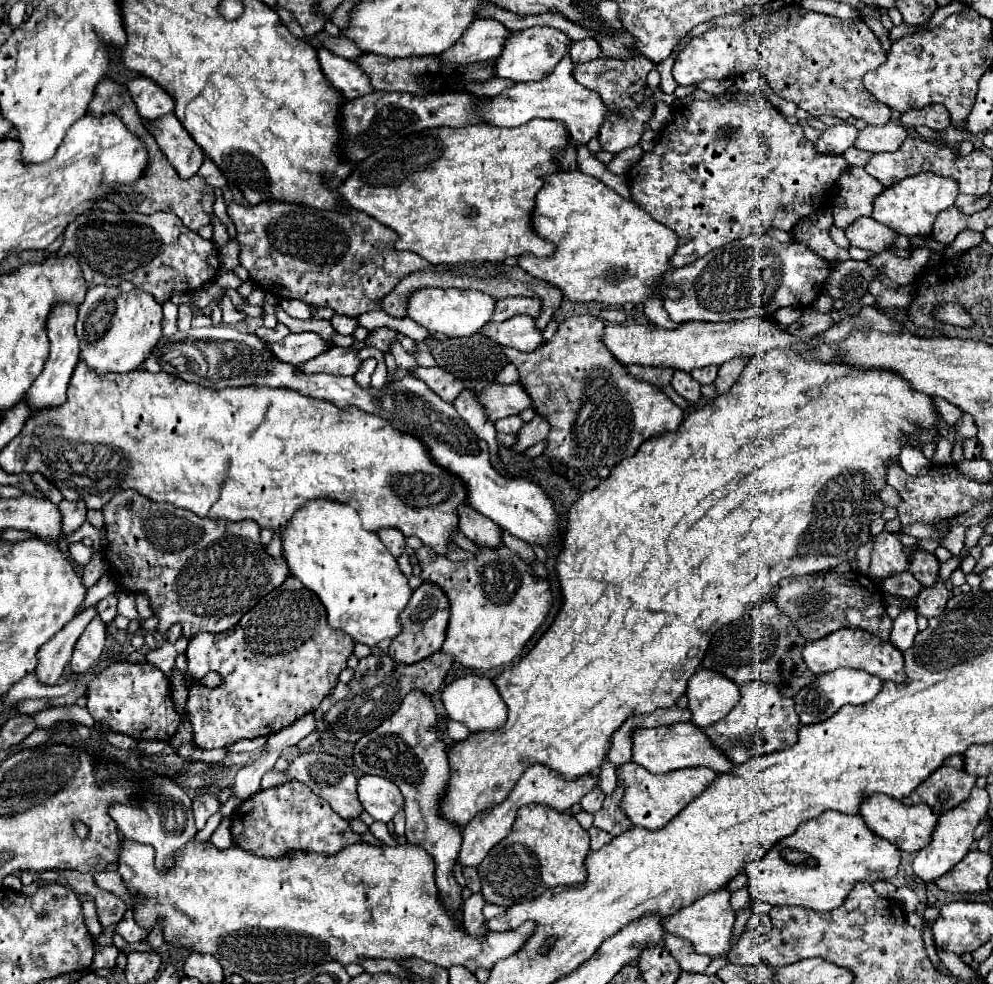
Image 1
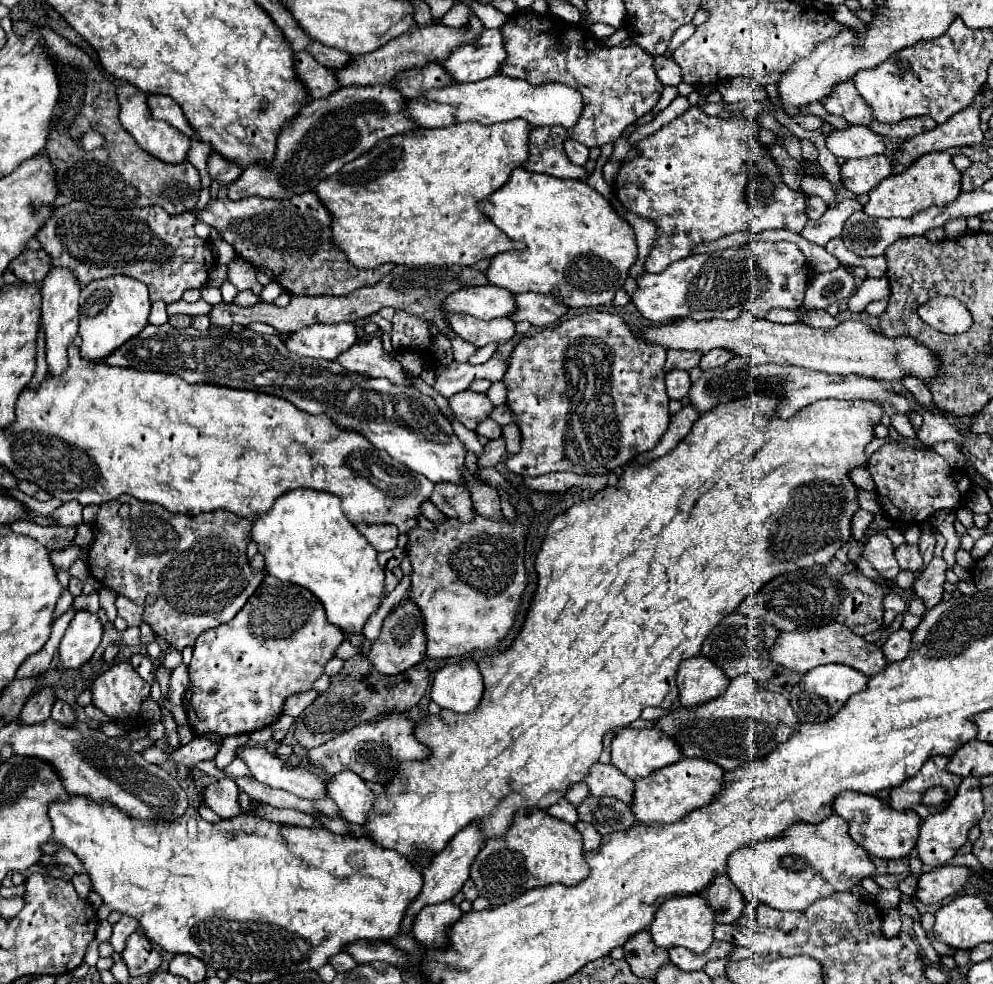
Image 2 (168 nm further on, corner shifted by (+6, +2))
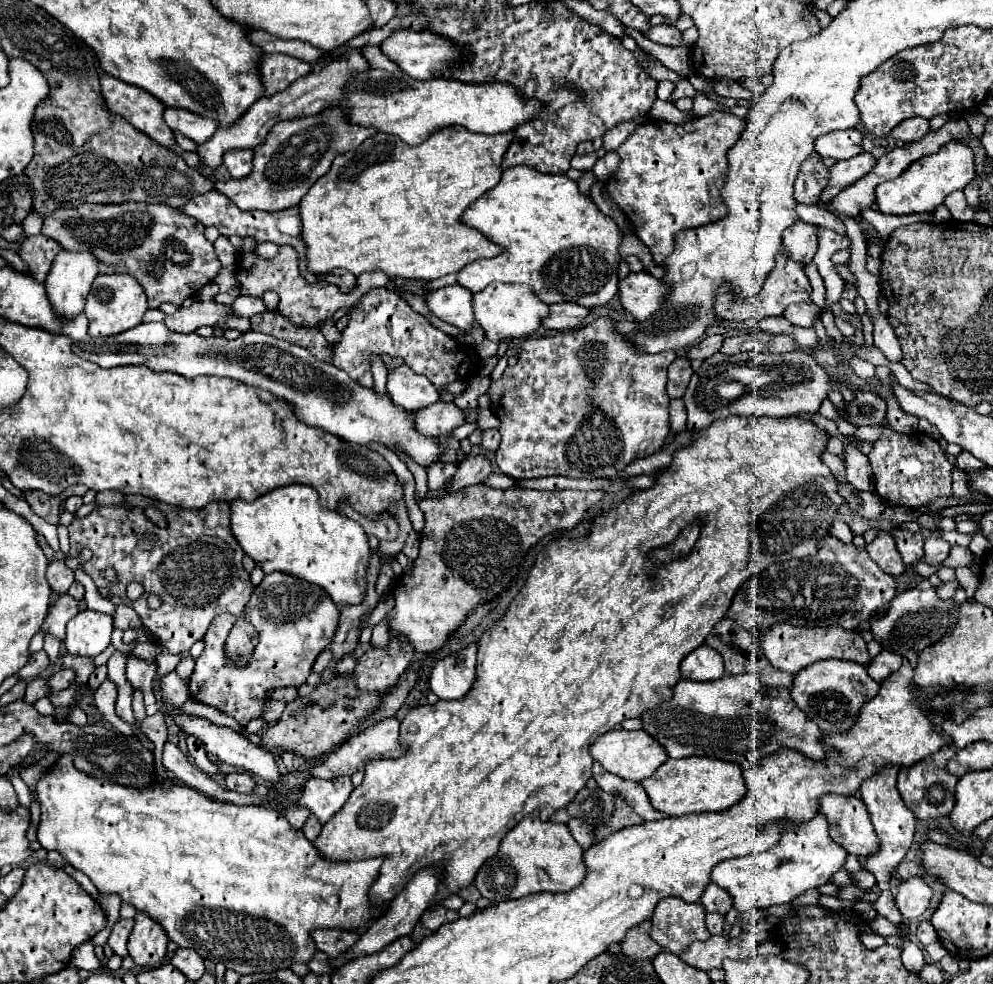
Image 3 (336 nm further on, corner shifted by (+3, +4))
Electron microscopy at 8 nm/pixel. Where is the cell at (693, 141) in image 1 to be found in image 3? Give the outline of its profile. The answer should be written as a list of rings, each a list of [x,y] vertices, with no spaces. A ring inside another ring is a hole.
[[[712,112],[686,124],[650,120],[640,124],[616,150],[622,162],[606,182],[606,190],[634,224],[636,236],[650,248],[656,266],[672,254],[678,232],[706,226],[726,216],[722,198],[728,172],[726,156],[744,128],[746,122],[730,112]]]

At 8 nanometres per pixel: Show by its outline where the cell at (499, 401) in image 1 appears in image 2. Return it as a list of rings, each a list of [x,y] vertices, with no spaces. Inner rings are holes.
[[[463,390],[453,394],[449,400],[449,410],[455,420],[459,420],[465,428],[475,430],[479,422],[487,418],[487,414],[493,410],[493,404],[485,394],[477,394],[471,390]]]

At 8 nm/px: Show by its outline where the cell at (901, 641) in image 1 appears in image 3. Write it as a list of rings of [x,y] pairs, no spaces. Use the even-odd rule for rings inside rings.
[[[882,650],[868,666],[868,674],[876,680],[882,682],[882,678],[888,678],[892,672],[896,672],[902,664],[900,654],[892,654],[892,650]]]

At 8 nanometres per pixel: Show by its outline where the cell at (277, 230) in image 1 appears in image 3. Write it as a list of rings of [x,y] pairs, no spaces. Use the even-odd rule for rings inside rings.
[[[210,190],[210,192],[206,192],[206,194],[202,194],[202,196],[196,196],[196,198],[192,198],[184,208],[182,208],[186,214],[190,214],[192,218],[198,218],[204,226],[216,226],[218,230],[220,230],[220,234],[222,236],[226,236],[226,238],[230,238],[230,236],[240,236],[240,238],[254,238],[256,240],[256,244],[260,244],[262,240],[266,240],[266,242],[274,242],[274,244],[278,244],[278,246],[292,246],[296,252],[298,252],[298,266],[300,266],[300,272],[302,272],[302,276],[304,276],[304,280],[308,282],[308,284],[314,284],[314,282],[318,282],[318,280],[322,280],[322,282],[330,282],[330,284],[336,284],[338,288],[340,288],[340,292],[344,292],[344,294],[348,294],[348,292],[352,292],[354,288],[356,288],[356,276],[354,274],[350,274],[348,270],[342,270],[342,268],[338,268],[338,270],[332,270],[332,272],[328,272],[328,274],[312,274],[310,270],[308,270],[308,260],[306,260],[306,244],[304,244],[304,240],[302,240],[302,236],[300,236],[300,230],[298,232],[292,232],[292,216],[298,216],[300,214],[300,210],[298,210],[298,206],[292,206],[292,208],[286,208],[286,210],[280,210],[280,212],[258,212],[258,210],[248,210],[248,212],[244,212],[244,210],[240,210],[238,206],[234,206],[224,194],[220,194],[218,190]]]

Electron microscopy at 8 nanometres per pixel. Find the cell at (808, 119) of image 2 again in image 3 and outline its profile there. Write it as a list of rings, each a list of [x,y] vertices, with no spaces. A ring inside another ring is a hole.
[[[914,116],[914,118],[894,126],[894,130],[890,134],[902,142],[914,142],[914,140],[924,138],[928,134],[928,130],[930,130],[930,122],[922,116]]]

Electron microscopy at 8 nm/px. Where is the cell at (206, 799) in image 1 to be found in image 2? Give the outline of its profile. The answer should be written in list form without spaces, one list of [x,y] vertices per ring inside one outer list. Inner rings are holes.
[[[223,778],[215,784],[209,784],[203,792],[201,804],[207,804],[221,818],[241,814],[239,808],[239,786],[231,778]]]

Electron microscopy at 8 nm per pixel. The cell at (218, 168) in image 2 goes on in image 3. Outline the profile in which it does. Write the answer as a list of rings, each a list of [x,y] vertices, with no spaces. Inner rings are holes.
[[[228,150],[224,152],[224,166],[232,178],[242,178],[250,174],[252,168],[252,150]]]

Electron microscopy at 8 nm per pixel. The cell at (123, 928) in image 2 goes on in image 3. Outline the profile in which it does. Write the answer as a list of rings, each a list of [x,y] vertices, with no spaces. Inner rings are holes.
[[[118,920],[112,928],[112,934],[108,938],[108,946],[114,950],[114,954],[118,956],[128,956],[128,950],[126,950],[126,944],[128,944],[128,938],[130,938],[130,932],[134,928],[134,920]]]

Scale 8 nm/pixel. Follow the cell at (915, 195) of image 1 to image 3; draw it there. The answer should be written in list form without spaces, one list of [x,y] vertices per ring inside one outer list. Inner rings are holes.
[[[948,142],[938,154],[920,158],[910,168],[906,168],[898,178],[884,182],[876,188],[876,204],[882,214],[924,214],[942,204],[954,190],[964,190],[974,178],[974,154],[962,142]]]

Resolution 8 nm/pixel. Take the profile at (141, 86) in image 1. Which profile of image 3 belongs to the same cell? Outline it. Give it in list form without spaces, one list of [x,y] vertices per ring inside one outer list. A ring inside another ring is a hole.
[[[166,108],[164,120],[172,130],[184,134],[186,138],[190,138],[198,144],[204,144],[206,140],[210,140],[212,134],[218,130],[218,122],[214,122],[210,118],[202,118],[194,112],[182,110],[182,108]]]

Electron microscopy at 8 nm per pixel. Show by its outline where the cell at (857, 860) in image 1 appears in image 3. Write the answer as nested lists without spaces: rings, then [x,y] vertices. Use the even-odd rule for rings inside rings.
[[[818,814],[816,818],[800,826],[794,826],[790,822],[782,822],[782,826],[784,832],[778,846],[742,858],[730,858],[714,866],[712,882],[724,886],[730,892],[730,896],[734,898],[734,908],[738,912],[788,904],[802,892],[830,882],[834,872],[844,870],[848,852],[832,840],[828,818],[824,814]]]

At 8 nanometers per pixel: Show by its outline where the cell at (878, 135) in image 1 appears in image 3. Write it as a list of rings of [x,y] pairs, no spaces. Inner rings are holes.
[[[846,128],[846,130],[834,130],[826,134],[824,138],[818,138],[816,152],[824,158],[836,158],[836,160],[848,160],[852,156],[858,156],[862,150],[864,132],[858,128]]]

